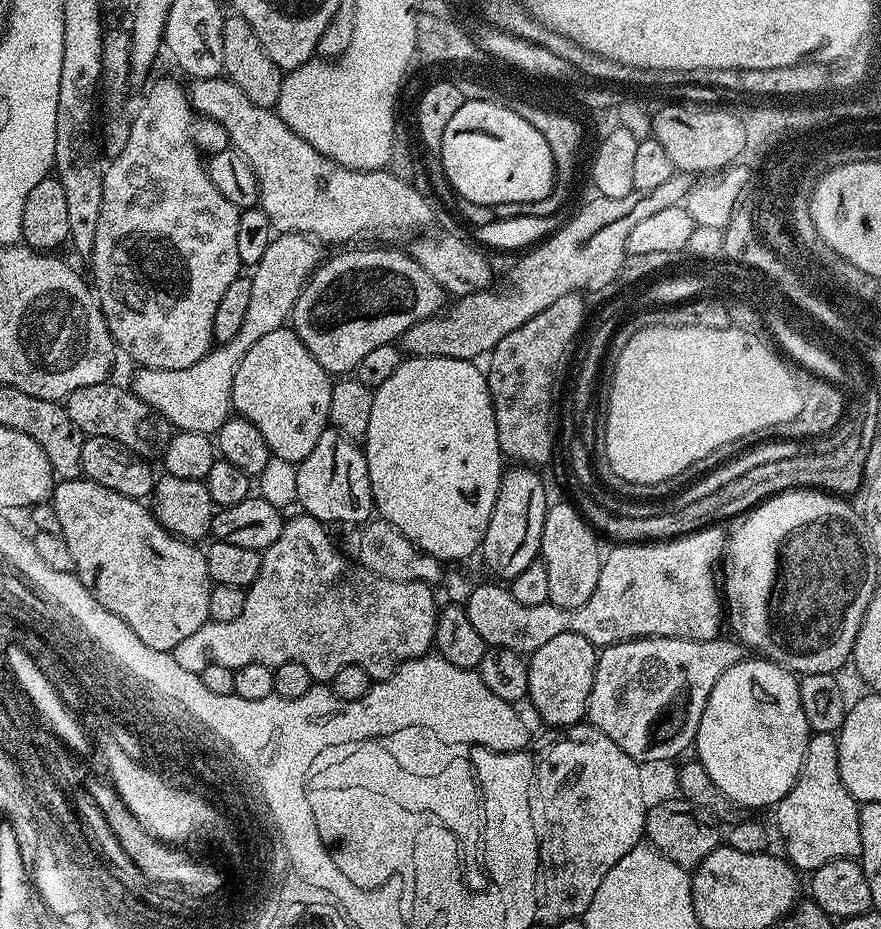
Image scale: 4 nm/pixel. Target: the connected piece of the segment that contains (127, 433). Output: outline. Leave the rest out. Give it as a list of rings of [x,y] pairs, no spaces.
[[[113,382],[82,386],[66,397],[66,407],[74,426],[82,430],[85,437],[101,436],[117,440],[122,447],[136,456],[145,458],[159,457],[166,443],[165,421],[142,398],[138,398],[127,387],[119,388]]]

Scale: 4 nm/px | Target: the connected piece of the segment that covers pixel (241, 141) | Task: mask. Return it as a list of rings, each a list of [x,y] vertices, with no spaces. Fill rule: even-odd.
[[[227,78],[192,80],[190,86],[187,94],[193,108],[223,126],[229,145],[250,162],[260,191],[259,207],[268,215],[273,229],[281,233],[303,232],[332,244],[356,240],[367,232],[381,232],[392,238],[411,237],[427,229],[424,227],[432,220],[432,208],[409,181],[399,180],[390,170],[363,172],[326,158],[310,142],[294,134],[273,109],[254,106]]]

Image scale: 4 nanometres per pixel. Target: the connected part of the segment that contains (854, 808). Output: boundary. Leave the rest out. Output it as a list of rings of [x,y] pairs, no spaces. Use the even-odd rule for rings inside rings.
[[[812,732],[802,770],[780,803],[775,805],[776,828],[784,839],[783,855],[804,874],[817,872],[831,860],[851,860],[860,855],[858,814],[860,804],[846,790],[840,773],[840,741],[831,732]]]

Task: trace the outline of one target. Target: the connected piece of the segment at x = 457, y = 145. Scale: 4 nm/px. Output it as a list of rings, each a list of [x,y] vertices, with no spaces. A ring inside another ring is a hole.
[[[466,102],[450,118],[438,150],[445,176],[460,200],[493,205],[546,199],[556,185],[554,158],[546,138],[504,102]]]

